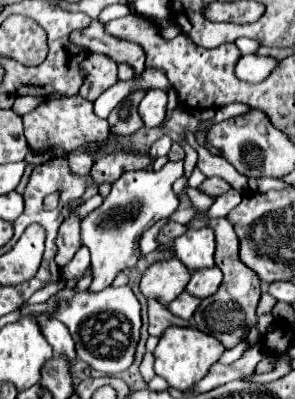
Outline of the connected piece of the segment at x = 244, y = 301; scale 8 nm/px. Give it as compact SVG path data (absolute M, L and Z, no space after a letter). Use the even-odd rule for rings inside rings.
M215 218L215 220L195 220L191 222L193 228L201 228L201 226L211 226L215 230L215 238L217 238L217 250L215 250L215 266L223 272L223 282L219 286L219 290L209 296L203 298L193 320L197 330L201 332L211 332L225 348L233 348L237 346L249 332L249 328L253 328L257 324L257 304L259 304L259 276L255 276L255 272L251 272L241 260L239 260L239 238L231 226L231 222L227 218Z

